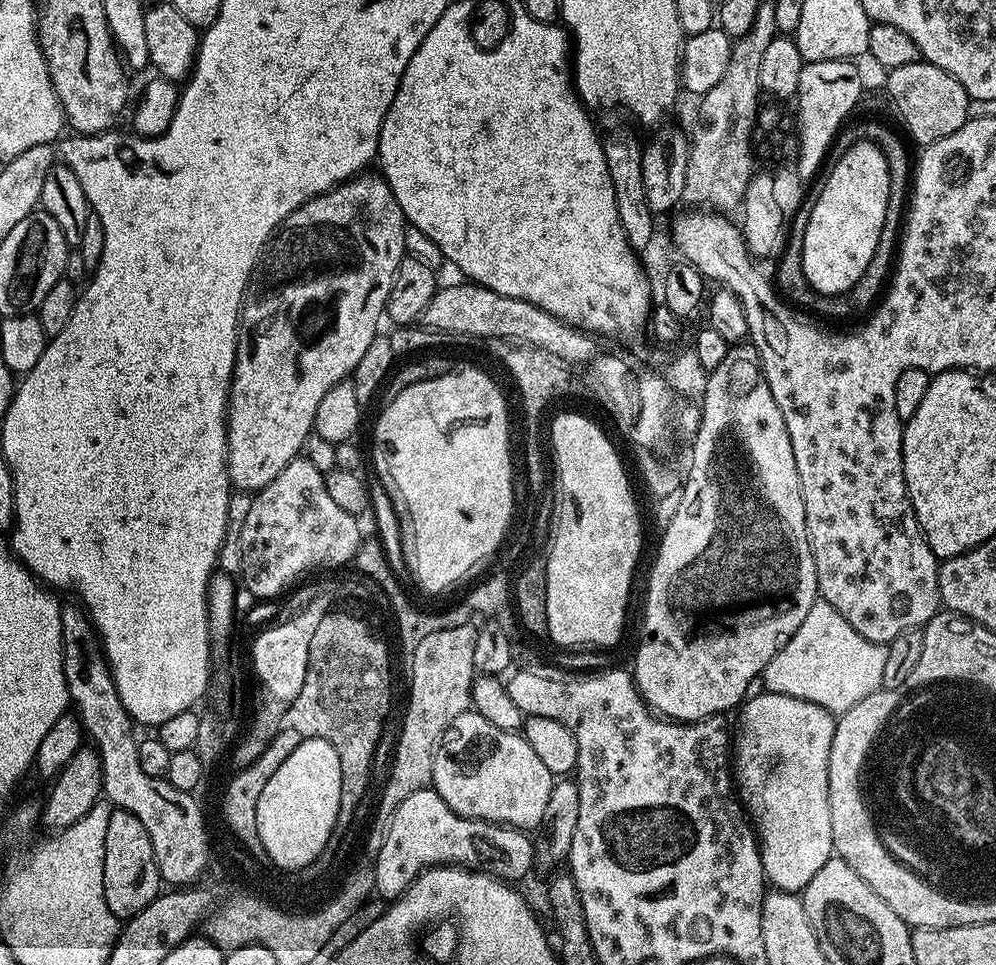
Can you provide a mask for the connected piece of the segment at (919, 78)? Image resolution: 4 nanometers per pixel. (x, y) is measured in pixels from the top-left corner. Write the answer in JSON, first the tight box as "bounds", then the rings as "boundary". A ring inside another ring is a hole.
{"bounds":[887,58,969,146],"boundary":[[[921,58],[910,62],[910,66],[898,66],[887,69],[888,96],[904,123],[904,128],[920,143],[920,146],[932,144],[935,140],[946,138],[946,134],[954,134],[958,126],[965,124],[968,119],[969,97],[958,82],[946,70],[928,63]]]}

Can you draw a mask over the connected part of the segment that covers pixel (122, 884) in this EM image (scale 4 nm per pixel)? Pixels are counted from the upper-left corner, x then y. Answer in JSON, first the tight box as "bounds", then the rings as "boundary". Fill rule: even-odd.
{"bounds":[104,810,162,922],"boundary":[[[112,810],[104,821],[104,897],[106,906],[115,914],[116,919],[127,922],[138,915],[149,902],[161,895],[162,881],[160,871],[154,858],[154,850],[150,846],[150,834],[146,834],[146,826],[134,818],[134,814]]]}

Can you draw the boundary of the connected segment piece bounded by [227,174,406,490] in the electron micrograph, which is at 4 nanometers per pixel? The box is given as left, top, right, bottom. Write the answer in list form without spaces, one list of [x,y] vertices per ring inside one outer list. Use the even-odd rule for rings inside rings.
[[[361,174],[338,184],[329,192],[323,192],[312,200],[307,200],[298,210],[291,212],[276,230],[275,236],[268,241],[268,247],[260,254],[252,276],[248,280],[248,289],[244,292],[244,305],[240,307],[240,330],[236,333],[236,361],[232,371],[232,384],[228,387],[228,479],[236,490],[259,490],[266,487],[284,467],[301,455],[305,441],[313,431],[318,402],[326,398],[328,391],[342,381],[349,379],[358,362],[362,362],[362,354],[366,354],[370,342],[378,335],[376,328],[380,324],[380,316],[385,315],[384,307],[390,298],[392,283],[398,270],[398,262],[406,254],[404,248],[404,228],[406,221],[404,211],[398,206],[390,186],[383,175],[368,176]]]

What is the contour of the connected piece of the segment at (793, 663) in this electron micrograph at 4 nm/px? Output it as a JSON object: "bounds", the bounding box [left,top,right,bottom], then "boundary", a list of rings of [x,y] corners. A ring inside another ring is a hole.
{"bounds":[761,599,887,715],"boundary":[[[817,599],[806,619],[786,644],[761,672],[767,692],[802,698],[822,706],[828,712],[843,715],[867,694],[882,685],[887,647],[868,641],[834,606]]]}

